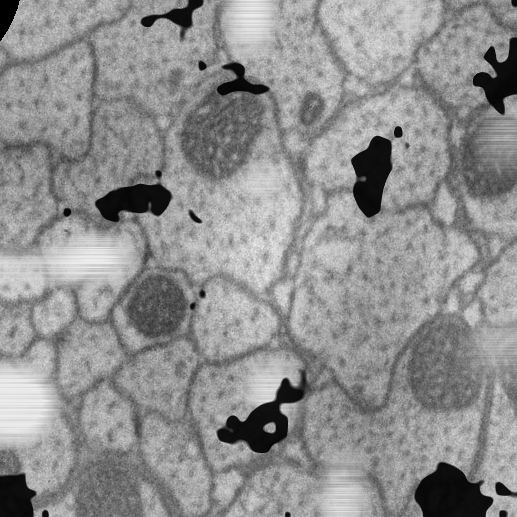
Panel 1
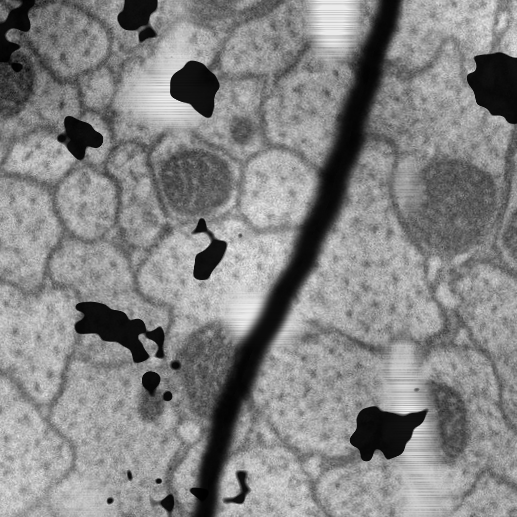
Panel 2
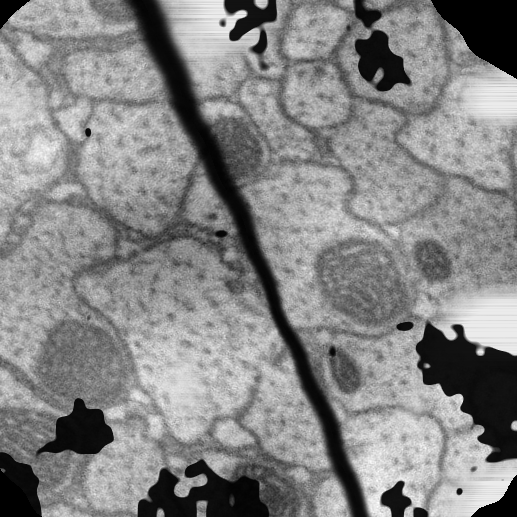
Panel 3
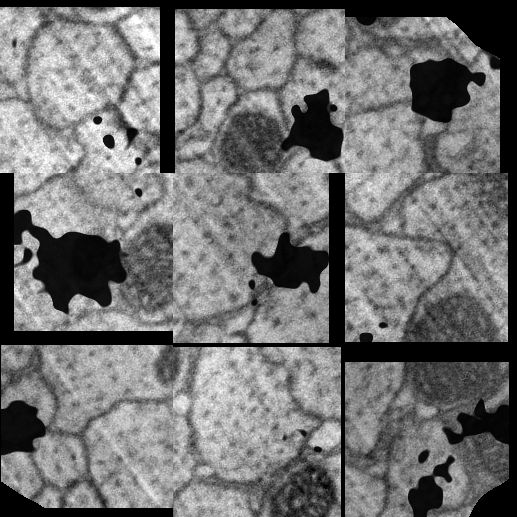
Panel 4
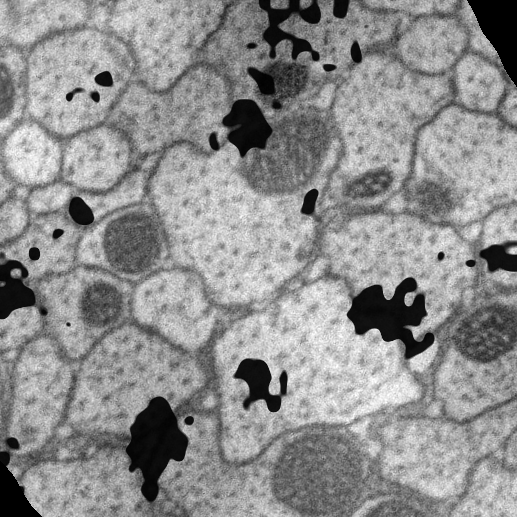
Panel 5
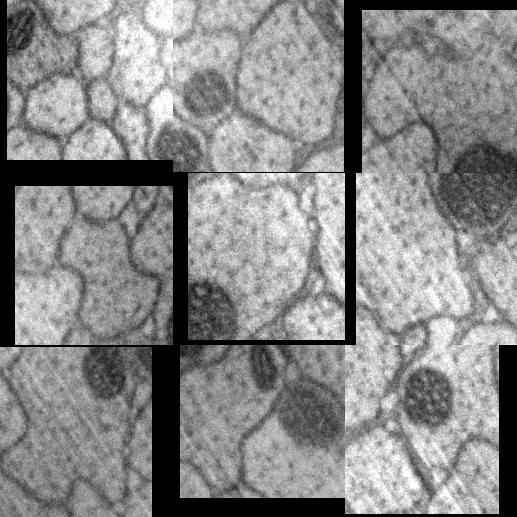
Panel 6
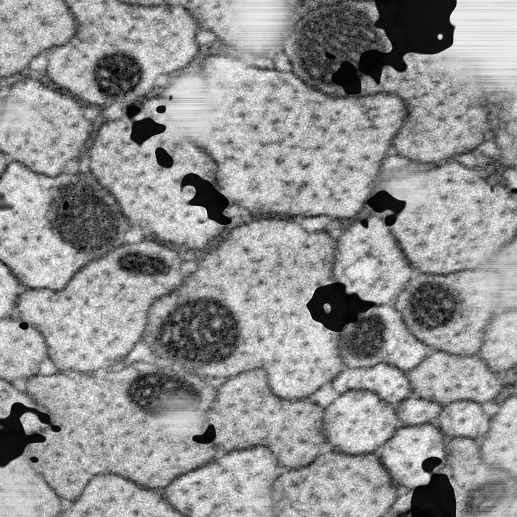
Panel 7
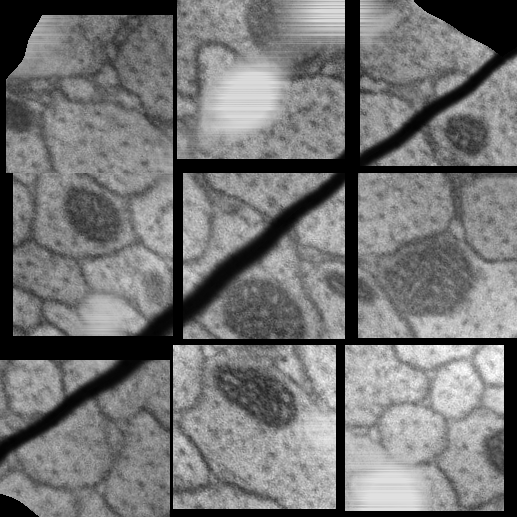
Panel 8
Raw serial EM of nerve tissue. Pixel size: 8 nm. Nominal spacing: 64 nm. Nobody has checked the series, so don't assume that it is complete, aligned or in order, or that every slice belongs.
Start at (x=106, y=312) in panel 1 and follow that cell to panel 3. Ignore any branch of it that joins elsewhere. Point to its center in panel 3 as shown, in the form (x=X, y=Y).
(x=260, y=97)

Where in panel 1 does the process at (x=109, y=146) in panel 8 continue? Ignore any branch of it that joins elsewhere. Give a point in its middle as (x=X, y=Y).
(x=240, y=408)

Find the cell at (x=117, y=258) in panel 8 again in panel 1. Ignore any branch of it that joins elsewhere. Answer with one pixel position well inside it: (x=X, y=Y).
(x=158, y=307)

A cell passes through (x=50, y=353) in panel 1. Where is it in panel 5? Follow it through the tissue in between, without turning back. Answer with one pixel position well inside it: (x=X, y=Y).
(x=2, y=225)

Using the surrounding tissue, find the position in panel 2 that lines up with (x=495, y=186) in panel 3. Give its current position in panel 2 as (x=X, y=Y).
(x=50, y=385)

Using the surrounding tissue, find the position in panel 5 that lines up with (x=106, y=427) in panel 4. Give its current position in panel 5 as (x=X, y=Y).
(x=449, y=122)

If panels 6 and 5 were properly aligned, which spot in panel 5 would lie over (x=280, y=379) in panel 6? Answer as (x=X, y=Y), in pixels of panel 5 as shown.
(x=383, y=194)

